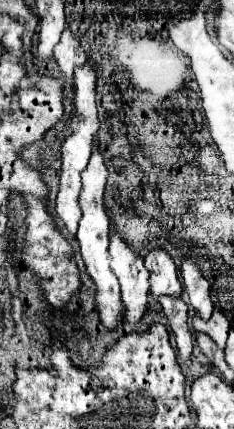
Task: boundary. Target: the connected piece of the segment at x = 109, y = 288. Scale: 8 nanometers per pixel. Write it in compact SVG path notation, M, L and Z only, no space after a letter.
M94 144L94 158L90 158L90 166L82 172L82 220L76 232L76 240L80 244L80 254L86 264L86 272L96 284L96 310L100 314L100 322L106 326L106 330L114 332L118 328L118 316L122 314L122 300L120 300L120 286L118 278L110 270L110 254L108 254L108 244L110 244L110 220L106 216L104 208L104 184L106 184L106 166L102 160L102 154L98 150L98 144Z

